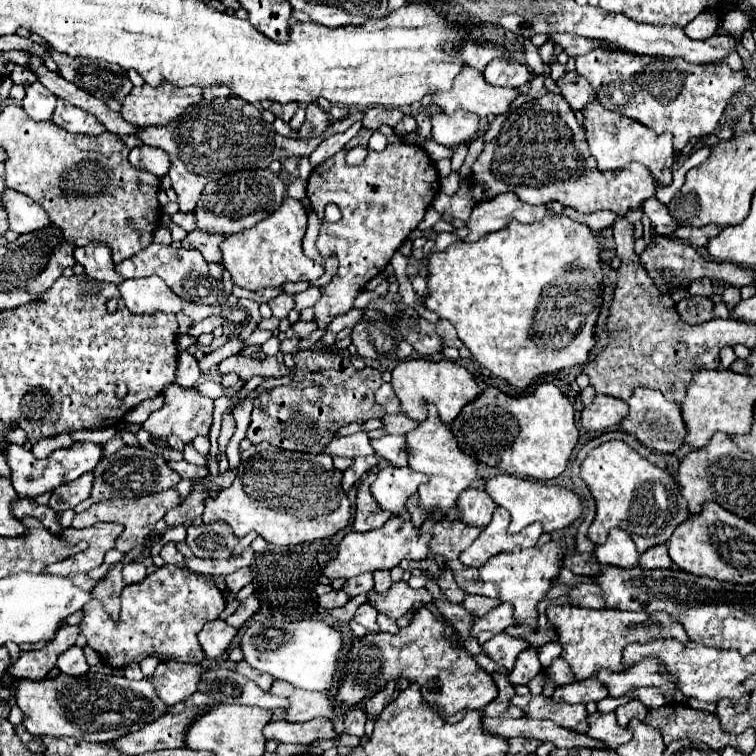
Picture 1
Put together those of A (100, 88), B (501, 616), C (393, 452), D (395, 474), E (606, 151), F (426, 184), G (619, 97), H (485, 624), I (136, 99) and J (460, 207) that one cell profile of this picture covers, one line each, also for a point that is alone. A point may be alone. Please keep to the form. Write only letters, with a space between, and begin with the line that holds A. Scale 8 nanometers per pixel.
A
B H
C
D
E
F
G
I
J

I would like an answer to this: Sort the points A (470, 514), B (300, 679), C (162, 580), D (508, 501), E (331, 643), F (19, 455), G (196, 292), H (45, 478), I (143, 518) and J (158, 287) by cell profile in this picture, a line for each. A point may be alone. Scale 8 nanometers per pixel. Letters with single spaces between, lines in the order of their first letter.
A
B E
C
D
F H
G
I
J

